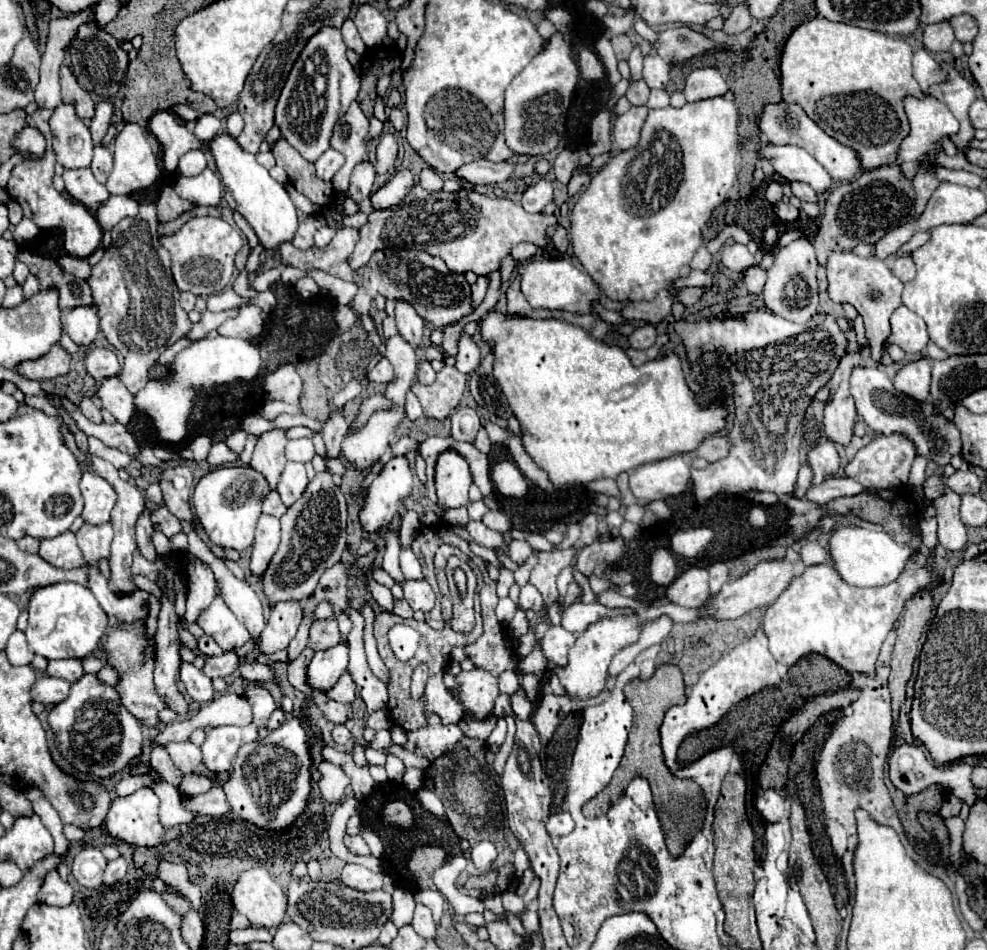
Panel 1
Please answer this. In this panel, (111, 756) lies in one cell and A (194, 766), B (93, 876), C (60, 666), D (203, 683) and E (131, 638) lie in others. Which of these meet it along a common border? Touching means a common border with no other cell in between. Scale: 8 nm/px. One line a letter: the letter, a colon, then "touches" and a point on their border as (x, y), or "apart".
A: apart
B: apart
C: touches (78, 678)
D: apart
E: touches (125, 707)

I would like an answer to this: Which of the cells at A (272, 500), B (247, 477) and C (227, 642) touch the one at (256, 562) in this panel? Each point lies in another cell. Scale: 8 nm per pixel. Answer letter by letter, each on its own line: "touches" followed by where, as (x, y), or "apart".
A: touches (270, 514)
B: touches (255, 531)
C: apart

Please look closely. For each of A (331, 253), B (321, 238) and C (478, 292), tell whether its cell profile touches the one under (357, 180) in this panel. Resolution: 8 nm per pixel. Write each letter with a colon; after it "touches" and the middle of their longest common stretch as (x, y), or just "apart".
A: apart
B: apart
C: apart

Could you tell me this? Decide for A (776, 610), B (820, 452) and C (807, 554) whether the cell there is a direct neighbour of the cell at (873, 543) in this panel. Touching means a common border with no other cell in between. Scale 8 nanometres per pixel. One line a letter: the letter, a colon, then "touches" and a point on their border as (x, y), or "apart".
A: touches (871, 586)
B: apart
C: touches (829, 552)

